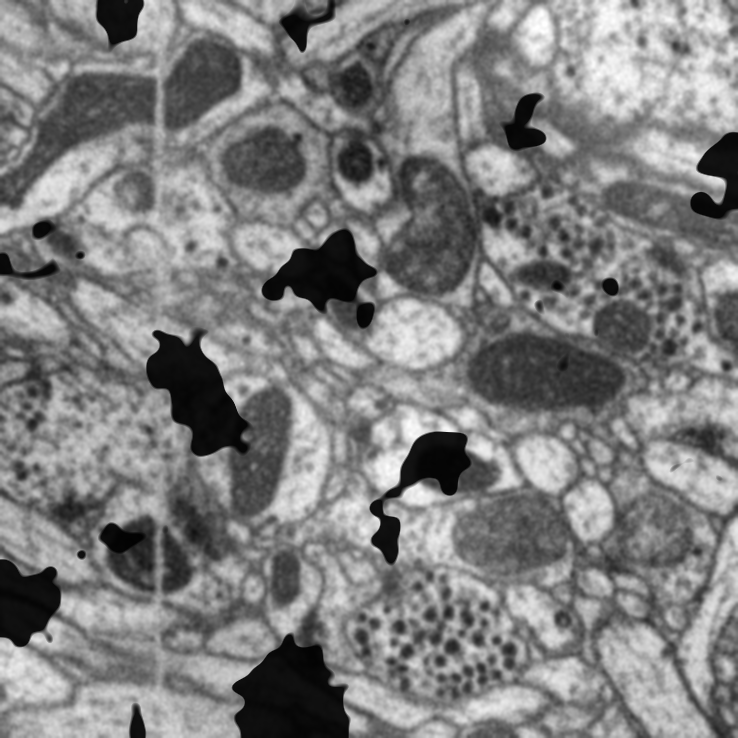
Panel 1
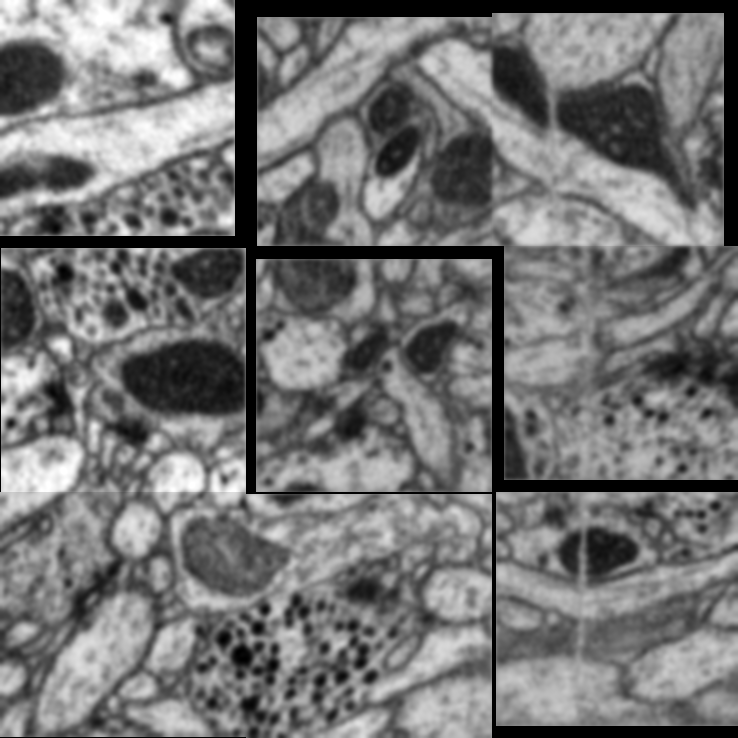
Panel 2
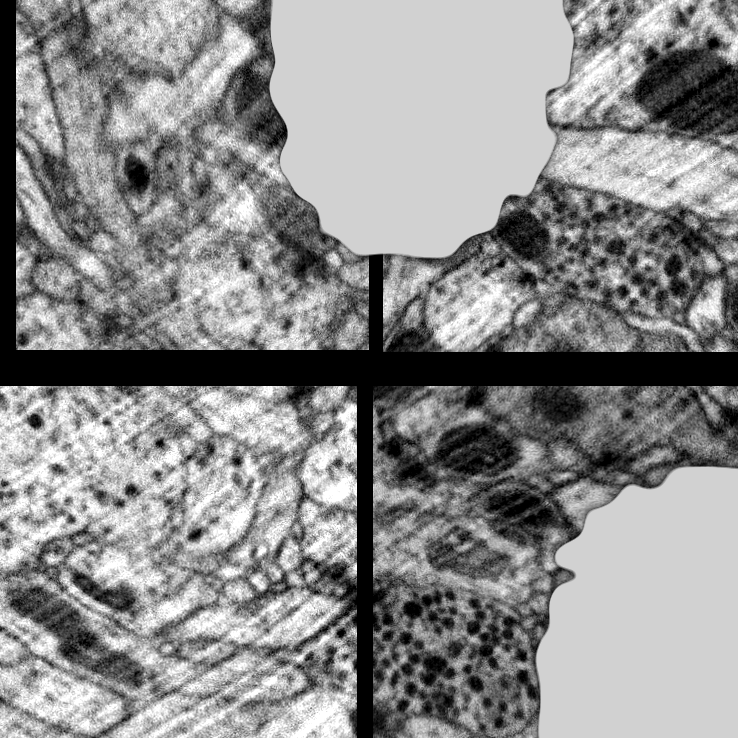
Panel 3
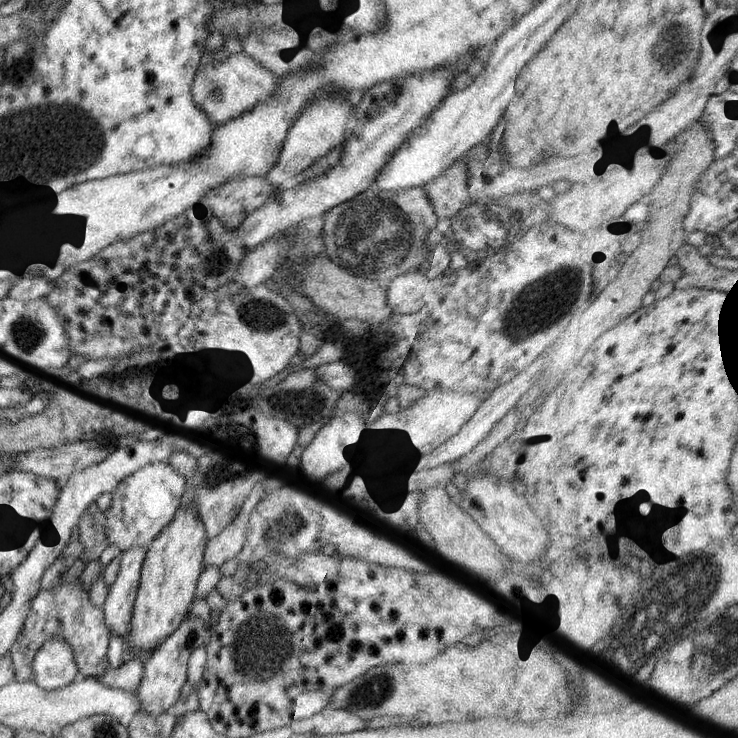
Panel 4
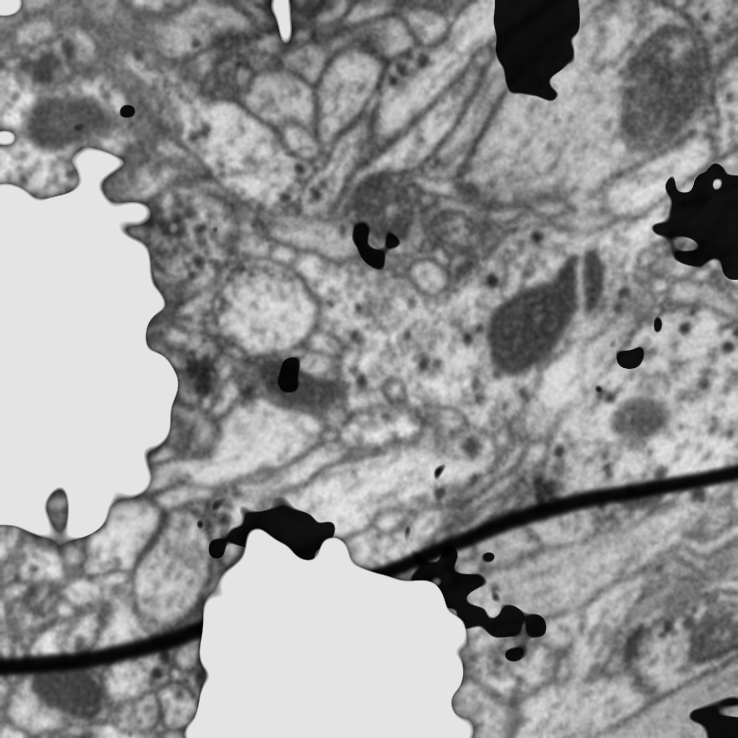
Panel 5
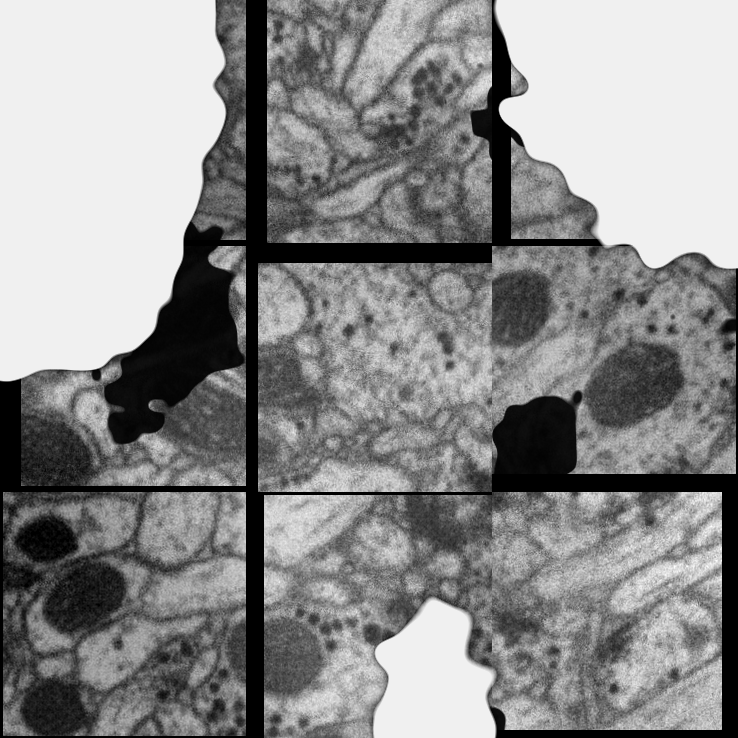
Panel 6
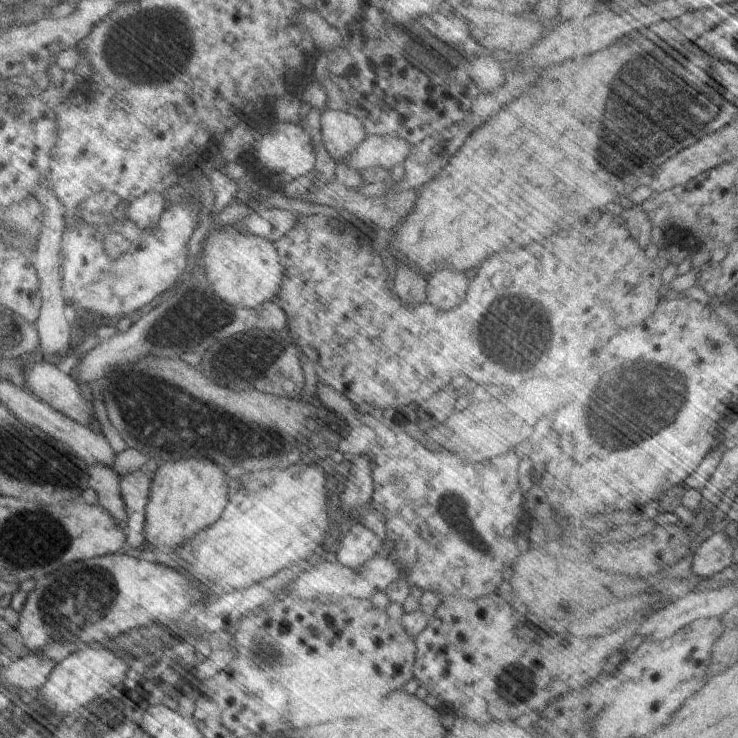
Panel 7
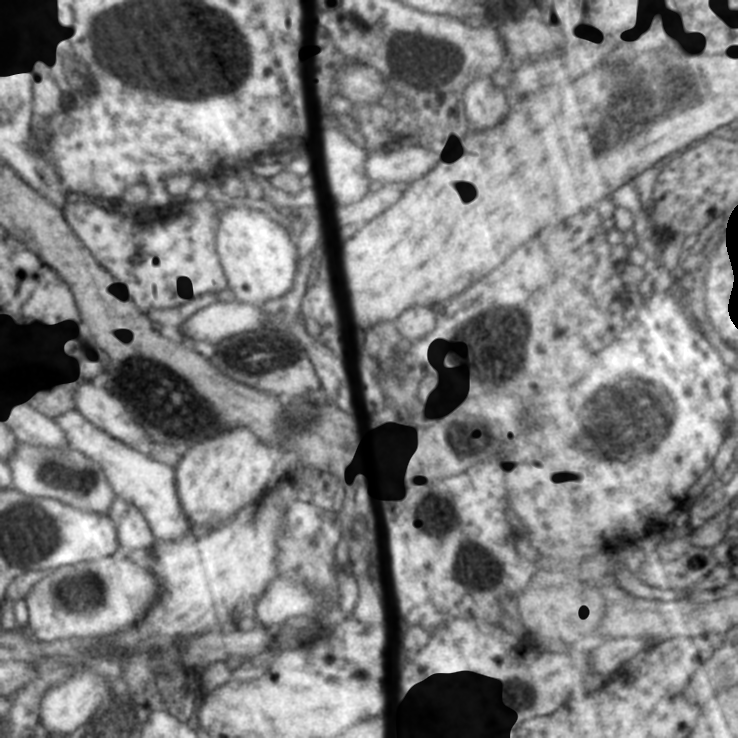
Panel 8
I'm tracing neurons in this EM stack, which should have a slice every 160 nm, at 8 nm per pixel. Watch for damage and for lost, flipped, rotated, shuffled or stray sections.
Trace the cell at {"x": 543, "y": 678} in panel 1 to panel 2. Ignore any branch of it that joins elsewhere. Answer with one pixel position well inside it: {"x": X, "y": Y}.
{"x": 140, "y": 687}

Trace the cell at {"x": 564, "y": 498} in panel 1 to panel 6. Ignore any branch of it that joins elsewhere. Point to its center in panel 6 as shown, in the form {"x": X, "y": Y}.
{"x": 105, "y": 658}

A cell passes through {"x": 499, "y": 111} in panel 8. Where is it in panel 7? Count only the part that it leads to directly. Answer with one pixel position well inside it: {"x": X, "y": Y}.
{"x": 487, "y": 75}

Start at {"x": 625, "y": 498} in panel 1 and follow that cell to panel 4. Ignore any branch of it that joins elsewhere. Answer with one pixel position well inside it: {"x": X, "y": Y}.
{"x": 64, "y": 612}

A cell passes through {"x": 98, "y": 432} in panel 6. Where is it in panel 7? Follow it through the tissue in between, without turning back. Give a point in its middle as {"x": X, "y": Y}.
{"x": 104, "y": 481}

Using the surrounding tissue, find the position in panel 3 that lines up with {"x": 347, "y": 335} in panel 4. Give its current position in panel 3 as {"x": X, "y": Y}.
{"x": 395, "y": 292}

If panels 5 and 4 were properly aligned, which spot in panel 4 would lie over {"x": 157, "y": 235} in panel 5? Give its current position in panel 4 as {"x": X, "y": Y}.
{"x": 123, "y": 264}

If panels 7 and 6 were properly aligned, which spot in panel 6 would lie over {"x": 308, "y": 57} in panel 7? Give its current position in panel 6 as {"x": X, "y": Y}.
{"x": 328, "y": 53}

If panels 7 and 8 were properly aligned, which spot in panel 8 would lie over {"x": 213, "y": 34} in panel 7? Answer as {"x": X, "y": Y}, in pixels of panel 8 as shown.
{"x": 255, "y": 46}

